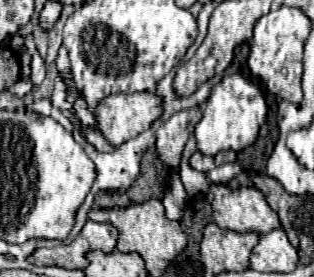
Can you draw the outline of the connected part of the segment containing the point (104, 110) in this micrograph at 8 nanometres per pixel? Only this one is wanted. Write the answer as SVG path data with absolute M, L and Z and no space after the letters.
M151 91L129 93L129 95L109 95L91 111L95 117L97 131L113 145L121 145L149 125L161 115L159 97Z

